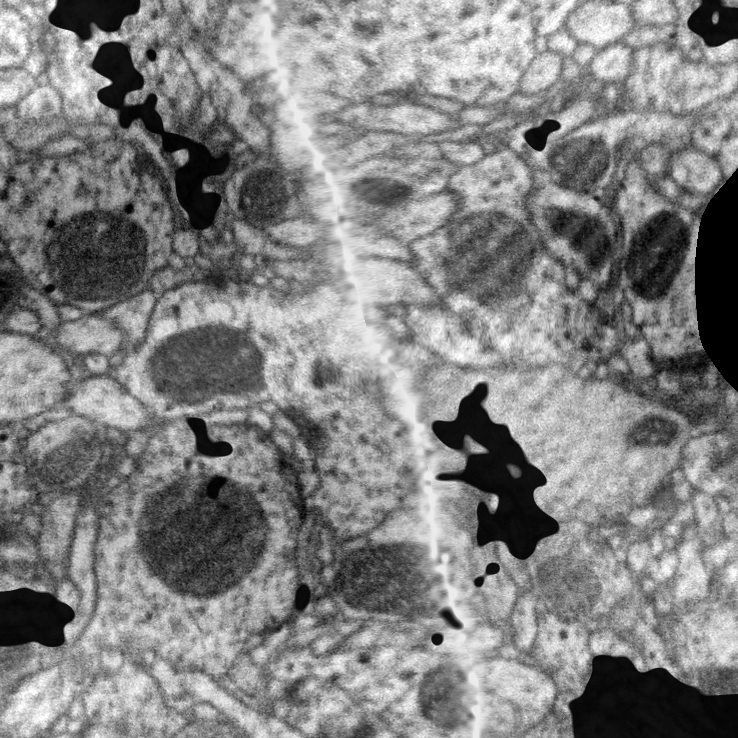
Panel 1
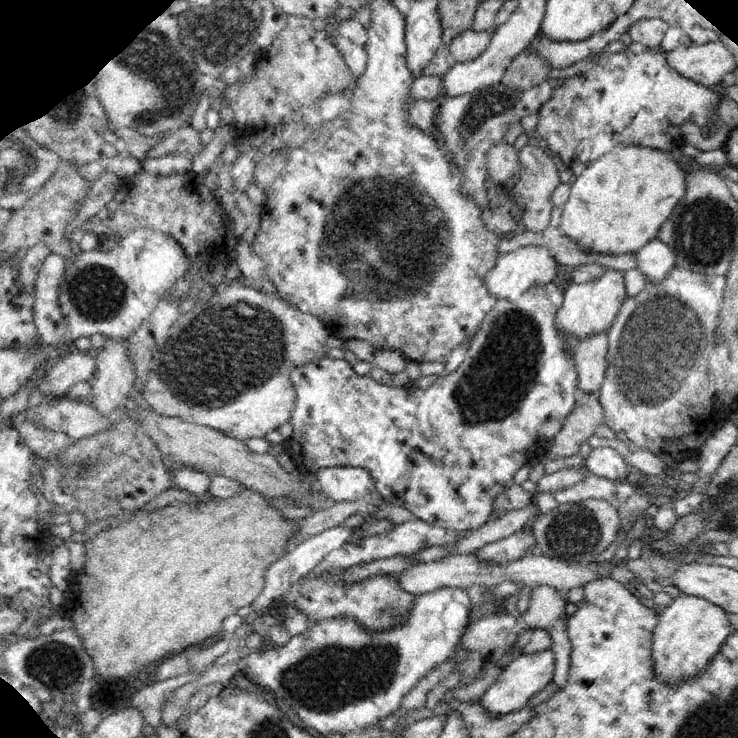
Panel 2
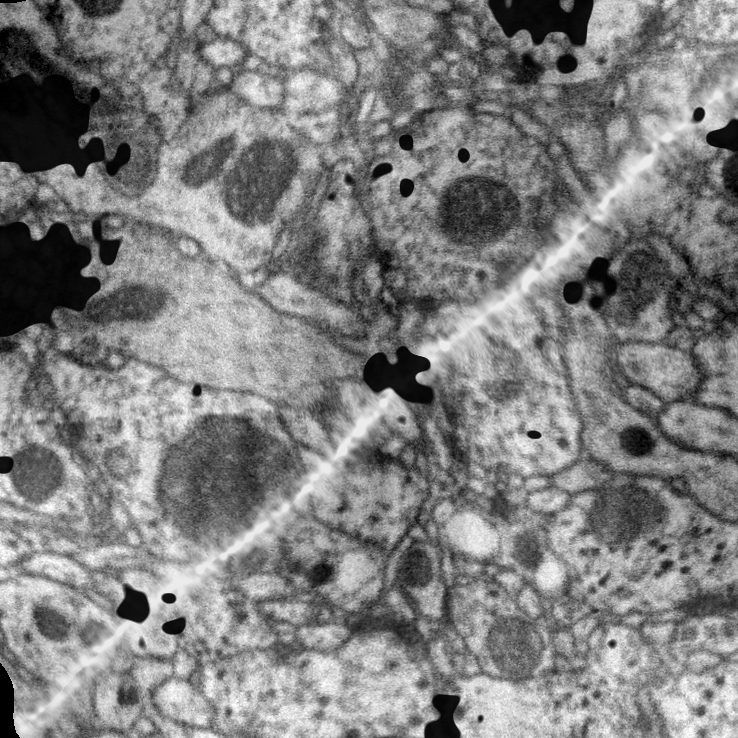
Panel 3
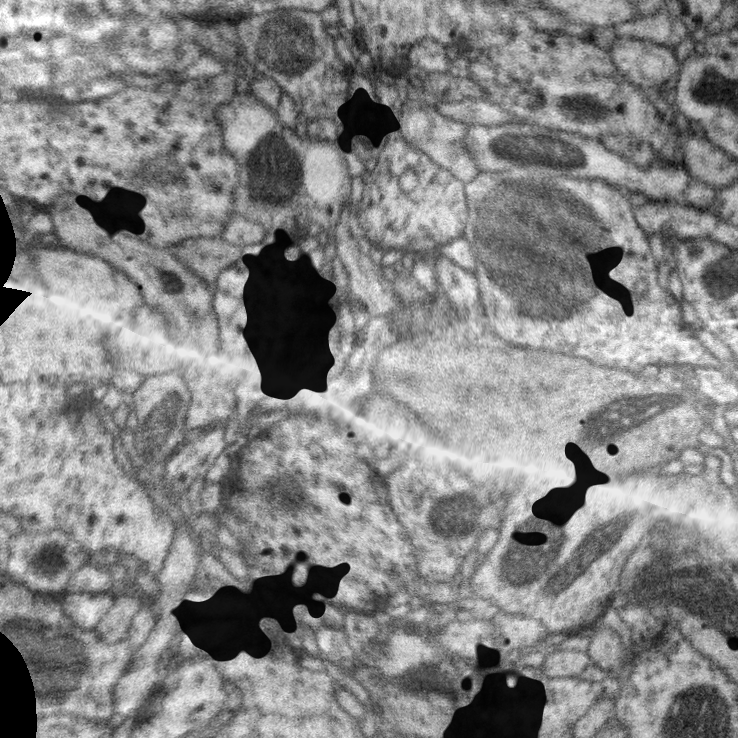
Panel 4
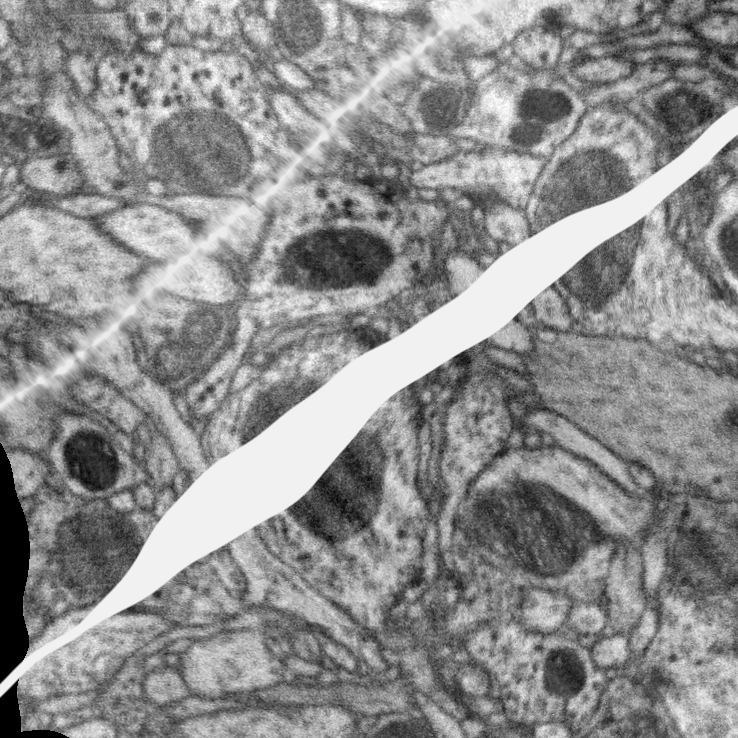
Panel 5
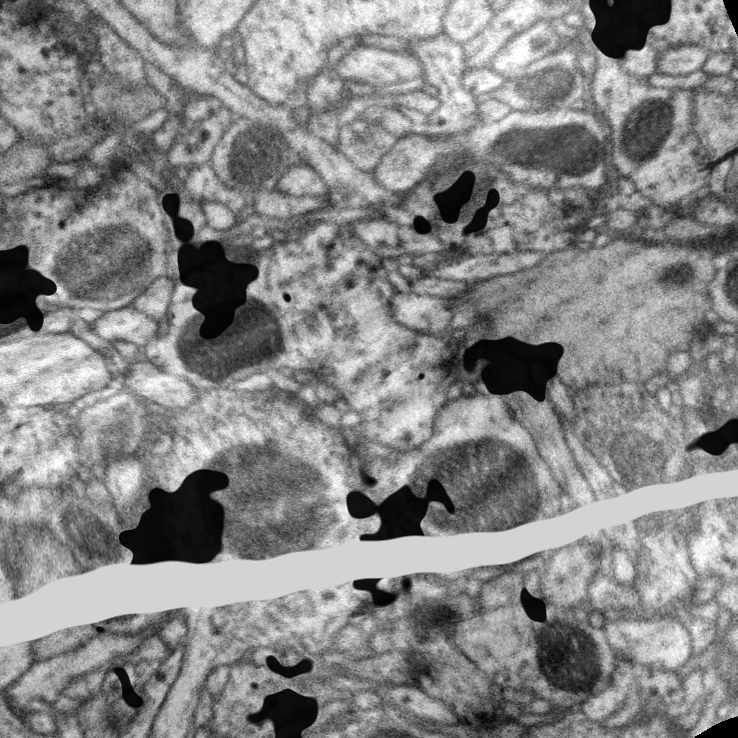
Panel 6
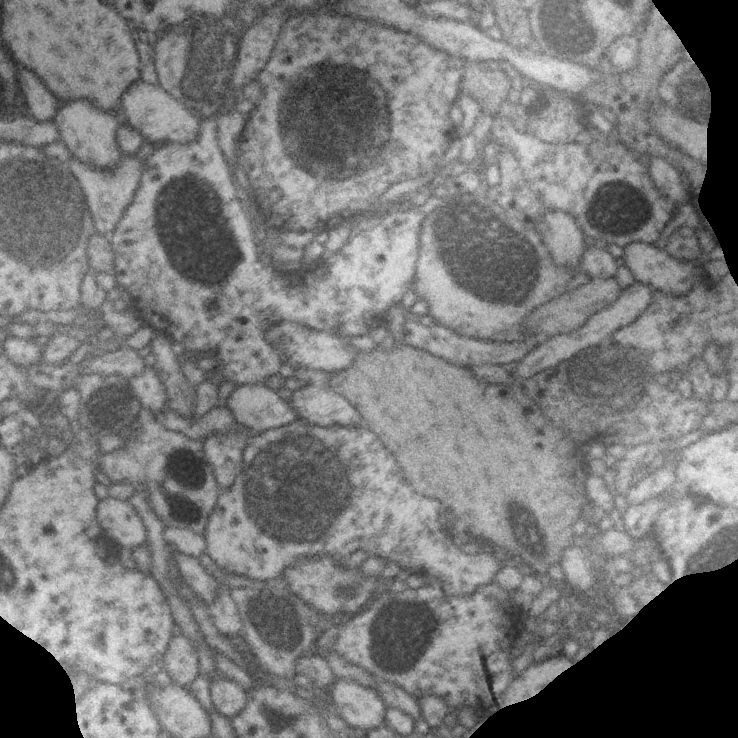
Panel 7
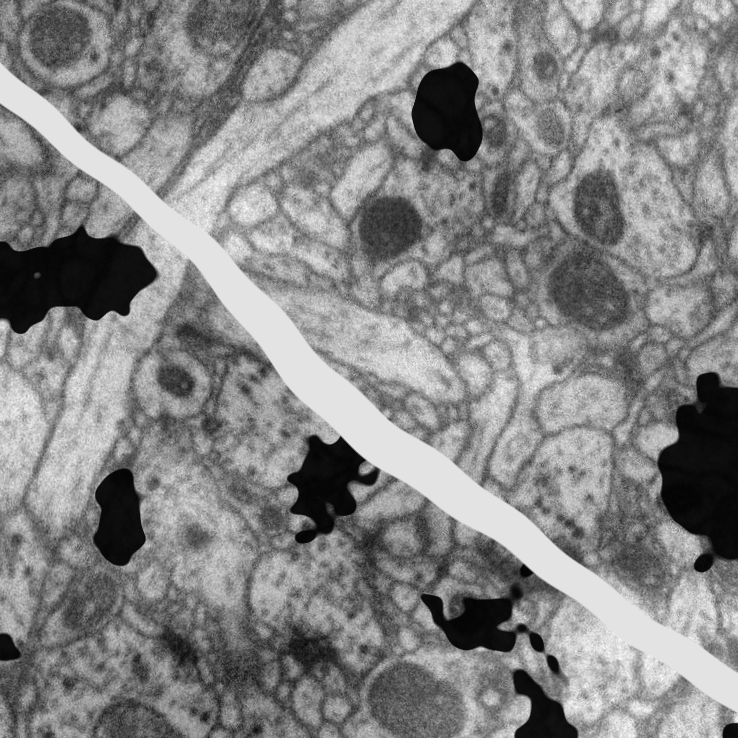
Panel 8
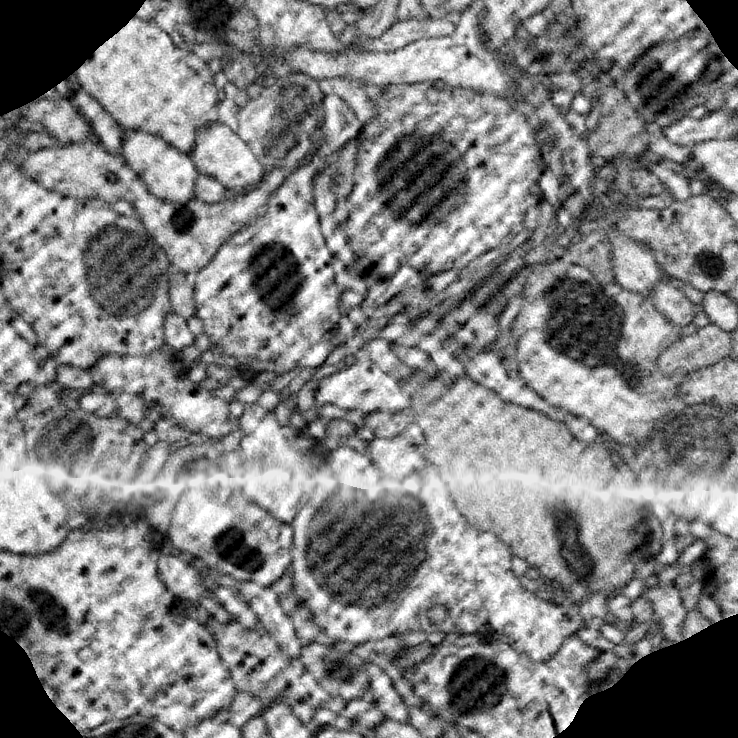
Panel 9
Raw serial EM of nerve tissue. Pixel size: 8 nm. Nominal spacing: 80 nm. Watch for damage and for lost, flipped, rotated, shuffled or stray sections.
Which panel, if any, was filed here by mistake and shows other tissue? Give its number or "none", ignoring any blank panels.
8

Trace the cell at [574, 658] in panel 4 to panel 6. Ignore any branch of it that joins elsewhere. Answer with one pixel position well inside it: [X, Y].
[664, 645]

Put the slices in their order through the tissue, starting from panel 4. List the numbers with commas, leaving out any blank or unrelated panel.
4, 3, 9, 5, 7, 1, 6, 2

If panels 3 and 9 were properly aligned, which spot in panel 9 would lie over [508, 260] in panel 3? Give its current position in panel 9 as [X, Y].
[361, 180]

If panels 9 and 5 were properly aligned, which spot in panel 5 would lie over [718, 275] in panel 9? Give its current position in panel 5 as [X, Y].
[575, 675]

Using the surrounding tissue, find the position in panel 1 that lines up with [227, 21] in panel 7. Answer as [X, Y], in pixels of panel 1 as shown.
[51, 501]

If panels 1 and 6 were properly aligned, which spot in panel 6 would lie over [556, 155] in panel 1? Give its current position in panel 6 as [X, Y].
[512, 89]

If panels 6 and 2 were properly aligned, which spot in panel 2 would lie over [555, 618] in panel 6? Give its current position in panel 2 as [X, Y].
[120, 315]

